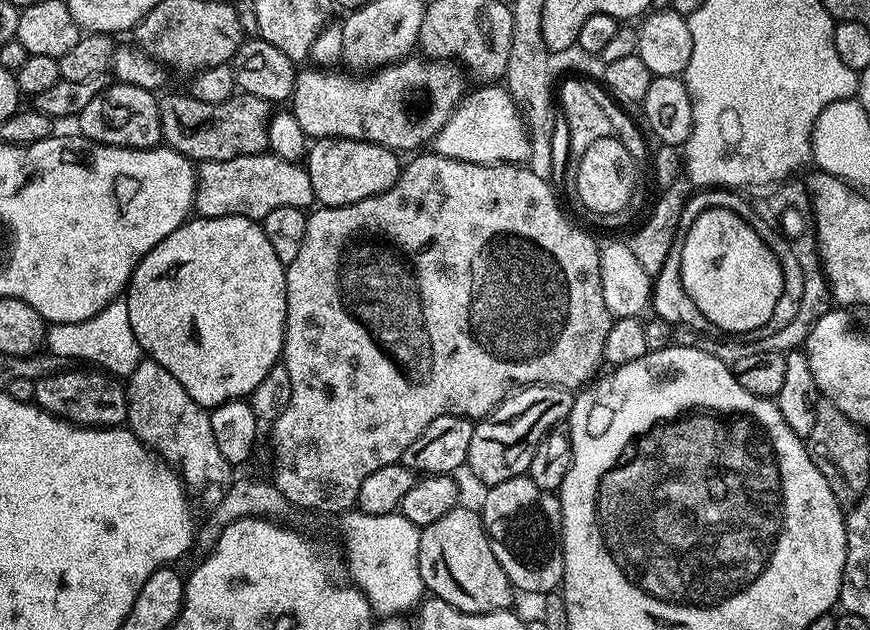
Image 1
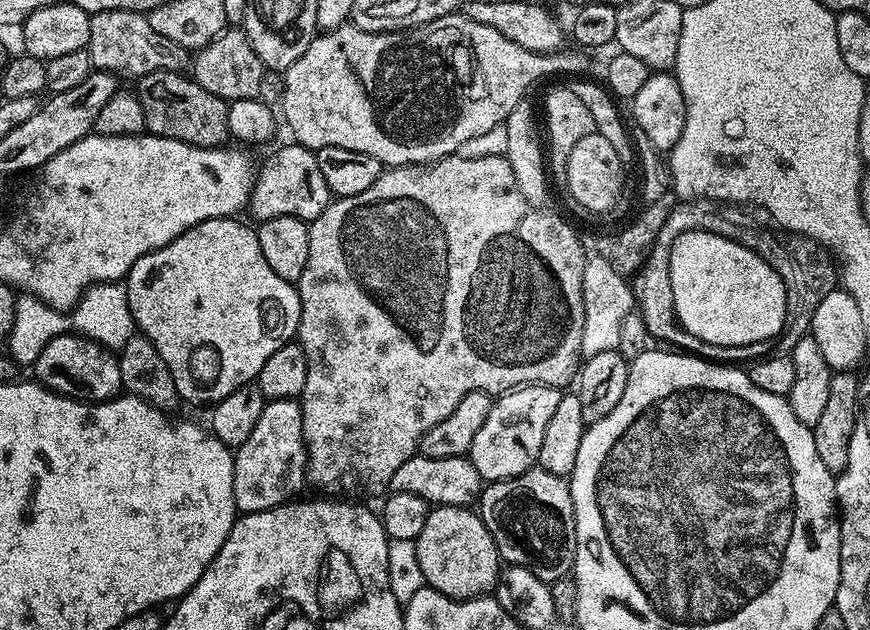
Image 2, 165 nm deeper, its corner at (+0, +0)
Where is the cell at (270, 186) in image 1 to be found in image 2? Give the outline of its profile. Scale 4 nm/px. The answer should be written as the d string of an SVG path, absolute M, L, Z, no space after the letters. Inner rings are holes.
M288 142L285 148L278 149L261 166L260 172L258 168L251 182L250 208L252 206L253 221L256 222L279 216L296 216L310 222L318 218L318 214L322 214L329 203L326 178L322 178L322 170L318 170L315 151L295 142Z

